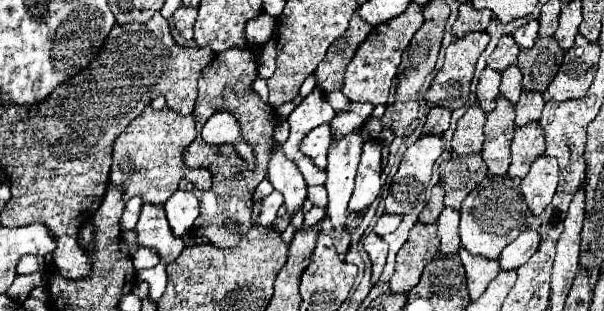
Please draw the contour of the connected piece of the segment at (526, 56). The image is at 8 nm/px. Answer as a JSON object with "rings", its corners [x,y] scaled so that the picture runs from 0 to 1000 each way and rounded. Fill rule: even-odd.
{"rings":[[[891,122],[887,141],[874,161],[861,161],[854,212],[864,225],[864,283],[901,296],[907,270],[917,257],[927,199],[934,186],[934,161],[924,135],[911,122]]]}

